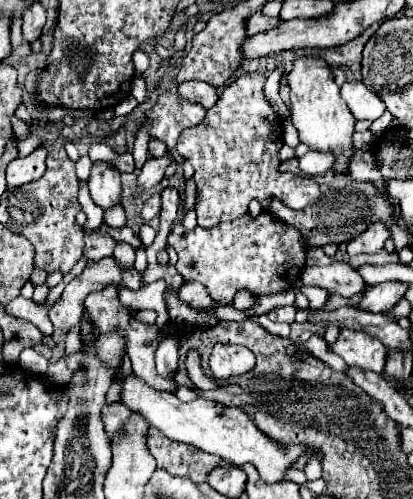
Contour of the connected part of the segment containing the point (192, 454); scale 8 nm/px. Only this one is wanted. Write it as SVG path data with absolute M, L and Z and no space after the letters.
M150 427L148 447L150 447L150 453L154 455L158 467L166 469L172 475L188 477L196 483L206 483L208 473L222 465L220 457L204 453L192 445L172 441L154 427Z

